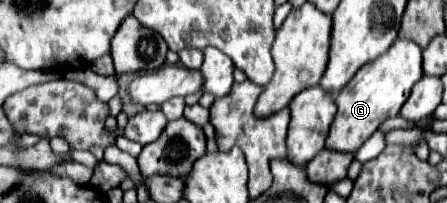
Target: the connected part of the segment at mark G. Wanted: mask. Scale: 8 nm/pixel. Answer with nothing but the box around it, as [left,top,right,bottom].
[325,41,423,153]

